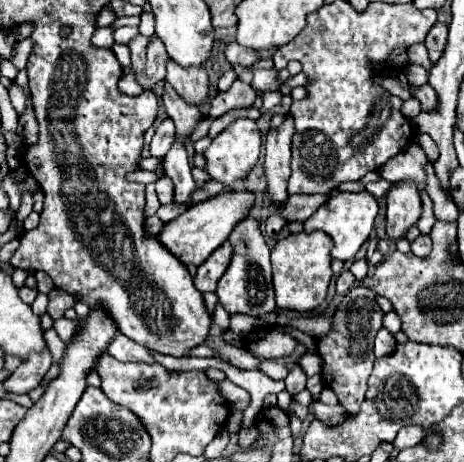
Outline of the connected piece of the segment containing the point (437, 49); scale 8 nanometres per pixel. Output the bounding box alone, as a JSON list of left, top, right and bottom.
[425,22,447,64]

